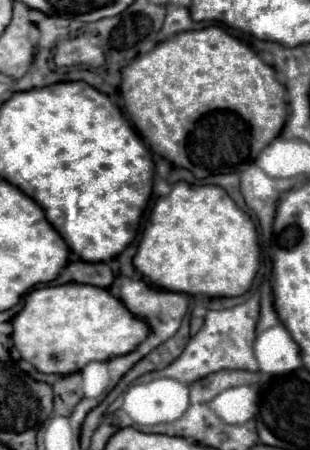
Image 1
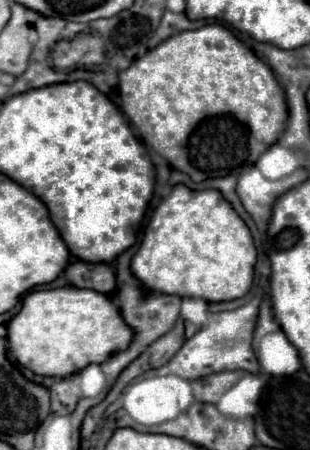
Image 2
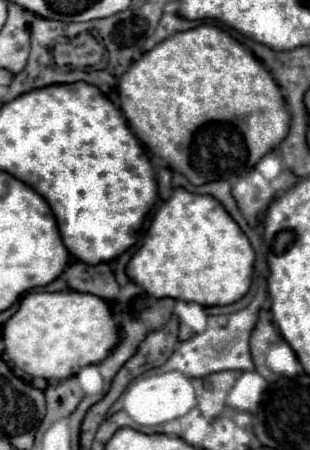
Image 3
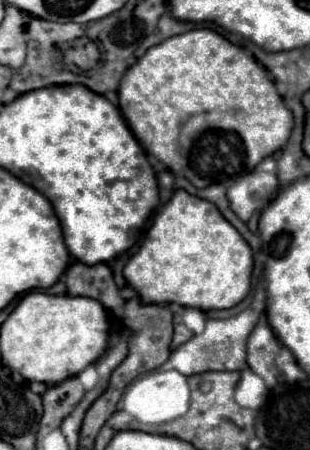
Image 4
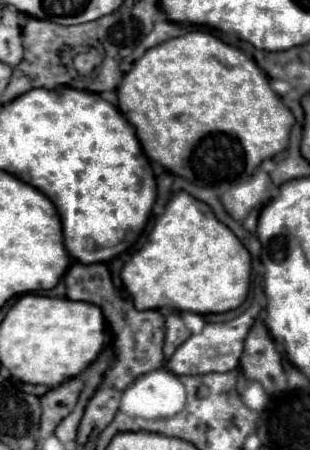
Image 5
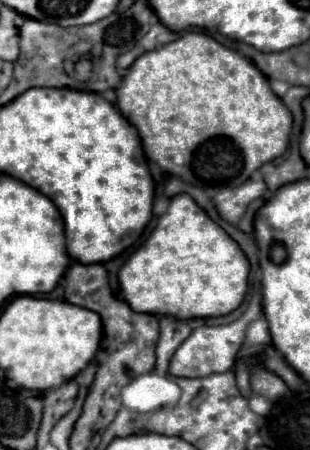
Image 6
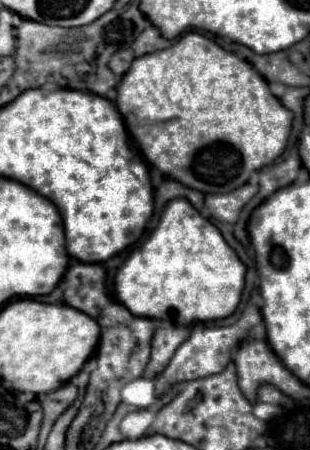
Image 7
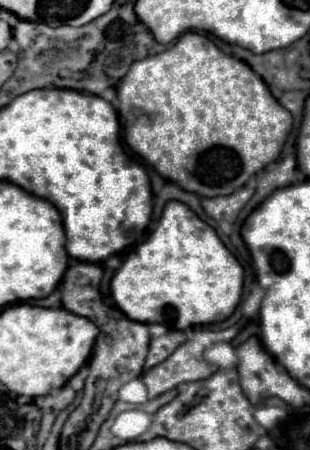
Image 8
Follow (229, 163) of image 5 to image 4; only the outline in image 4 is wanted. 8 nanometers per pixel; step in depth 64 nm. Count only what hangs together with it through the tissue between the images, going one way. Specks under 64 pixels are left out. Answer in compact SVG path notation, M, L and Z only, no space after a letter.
M208 28L190 30L152 46L124 74L118 98L120 110L142 148L170 170L182 172L196 188L232 182L252 172L266 156L286 146L294 126L292 112L278 96L268 70Z

